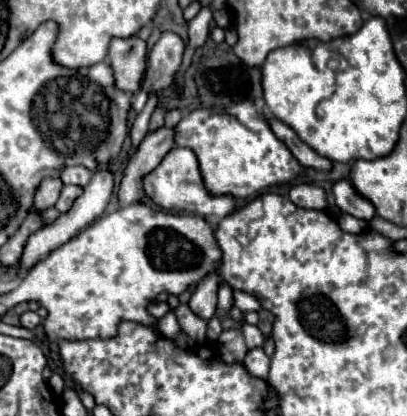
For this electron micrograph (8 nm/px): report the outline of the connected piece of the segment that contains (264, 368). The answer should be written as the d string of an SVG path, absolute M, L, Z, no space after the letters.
M256 347L252 351L248 351L246 355L246 361L244 361L246 369L260 377L260 379L268 379L268 367L270 367L270 359L266 357L263 347Z

